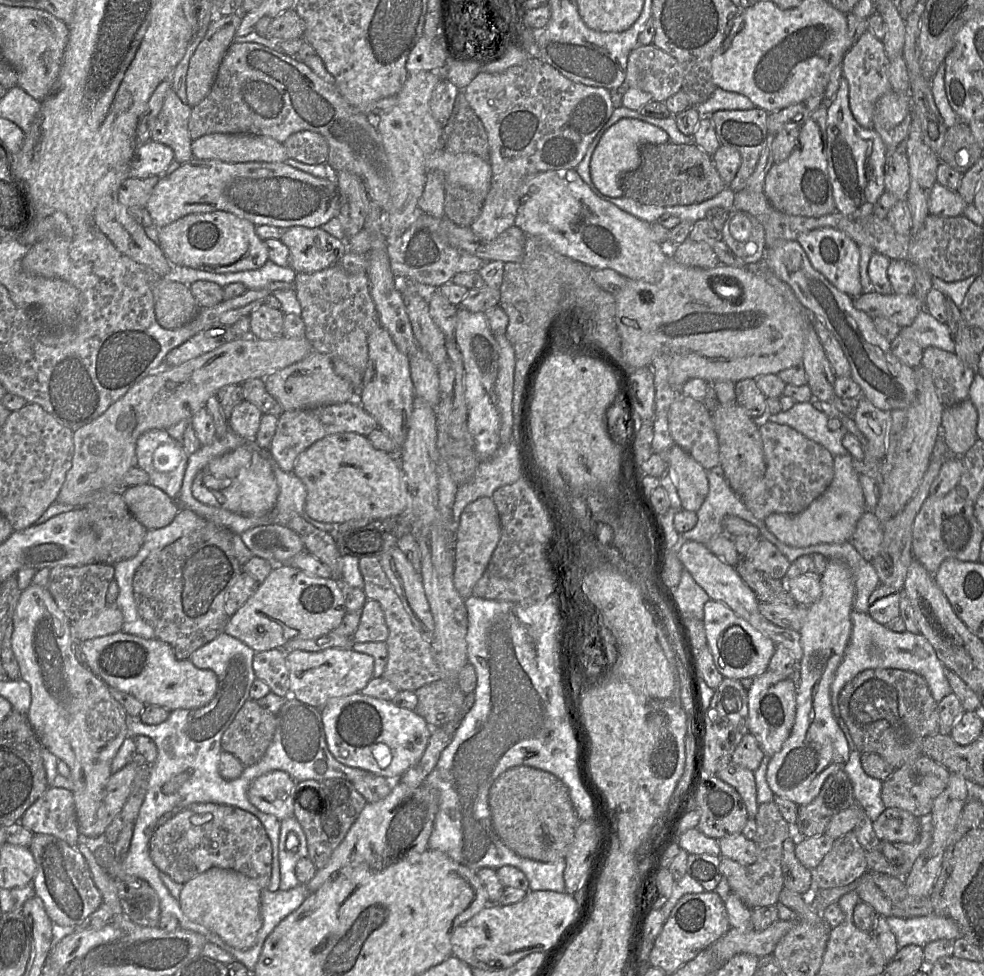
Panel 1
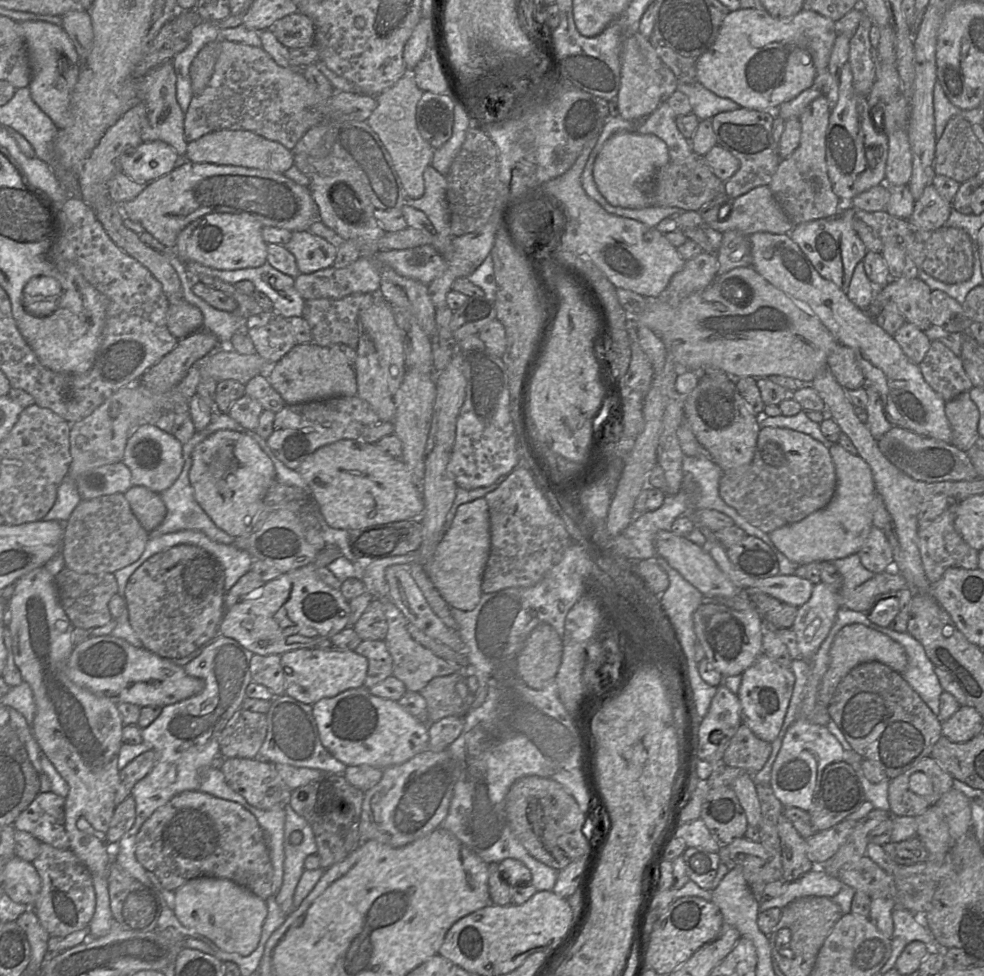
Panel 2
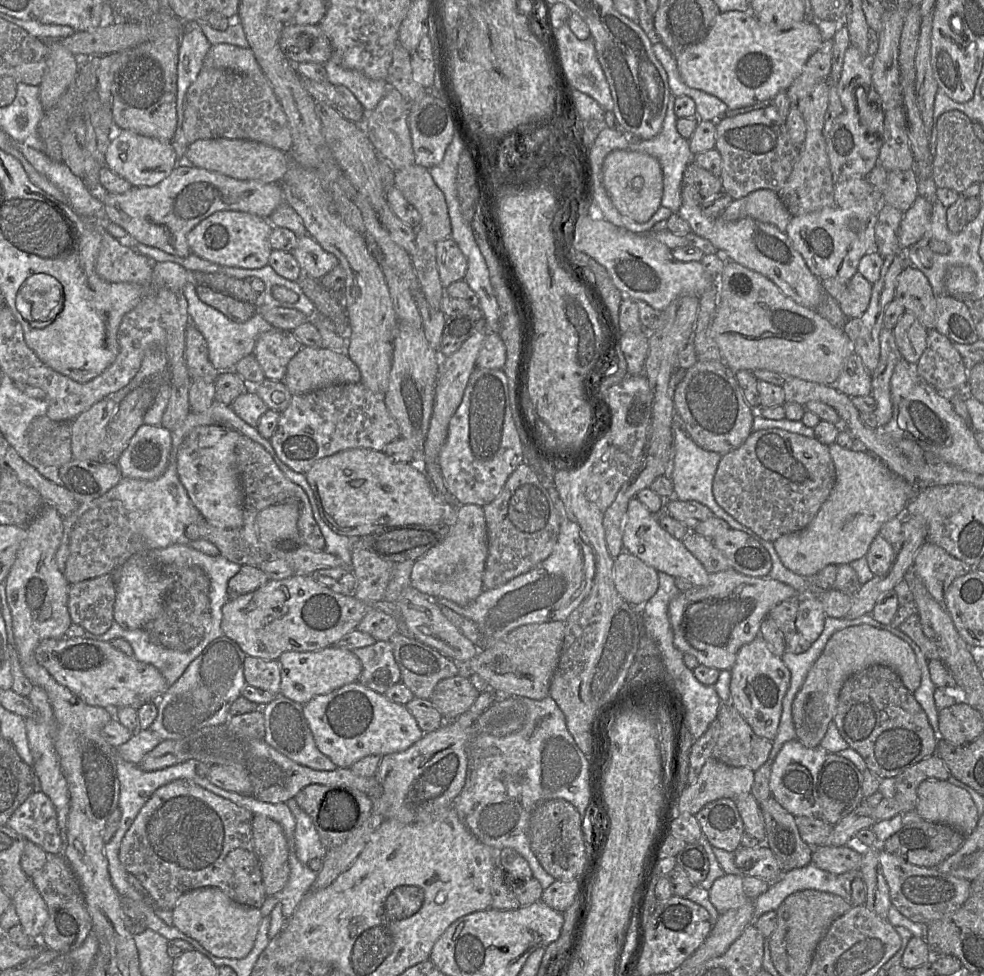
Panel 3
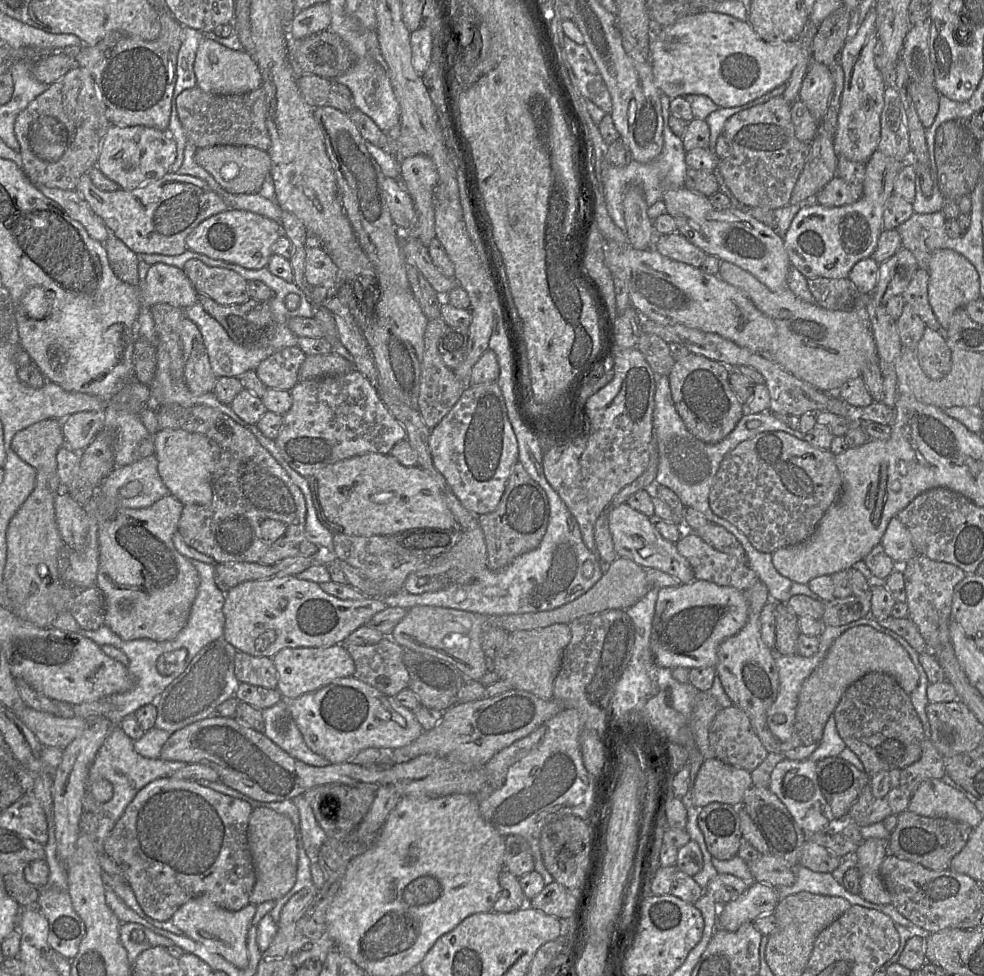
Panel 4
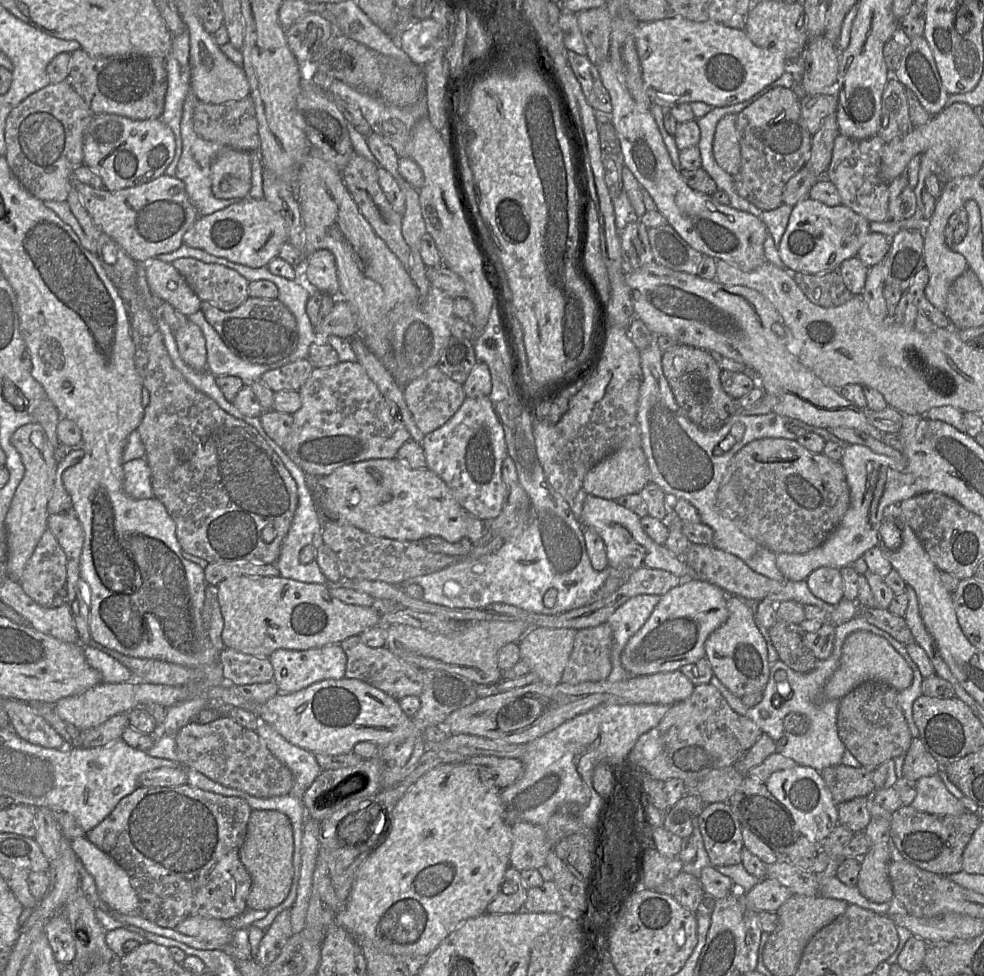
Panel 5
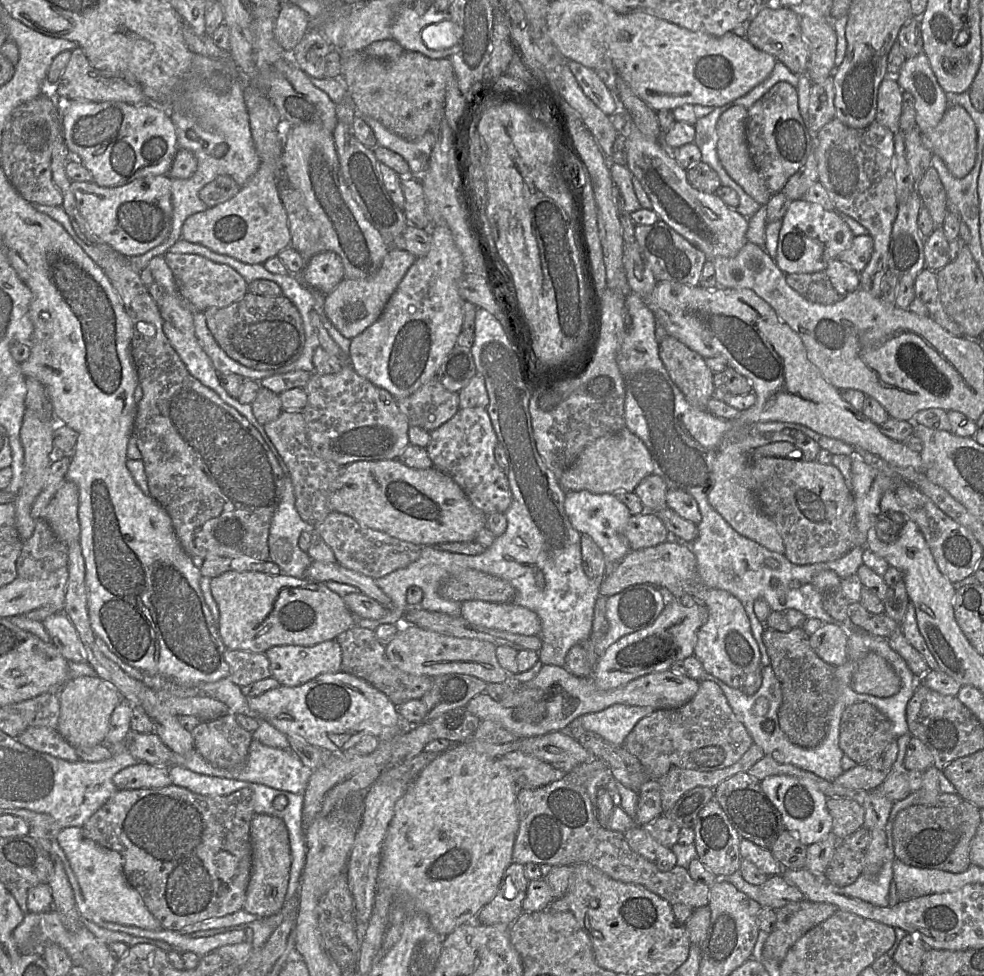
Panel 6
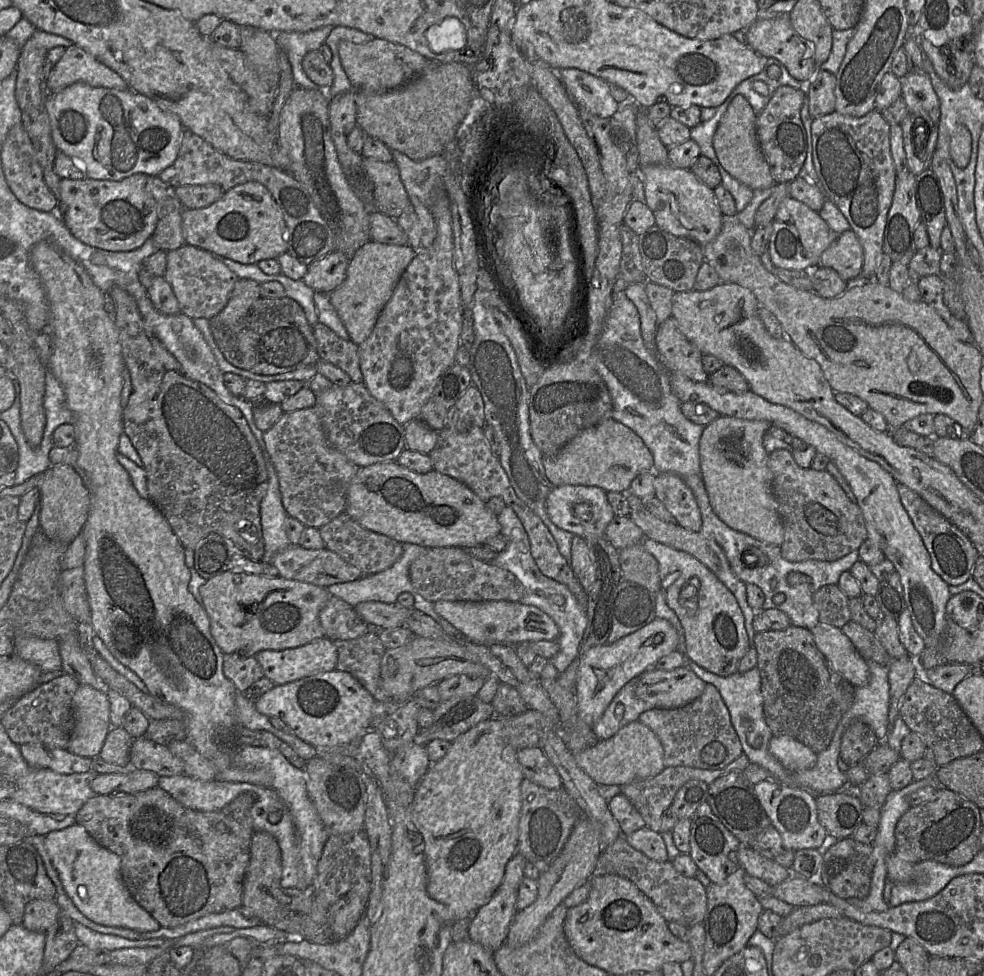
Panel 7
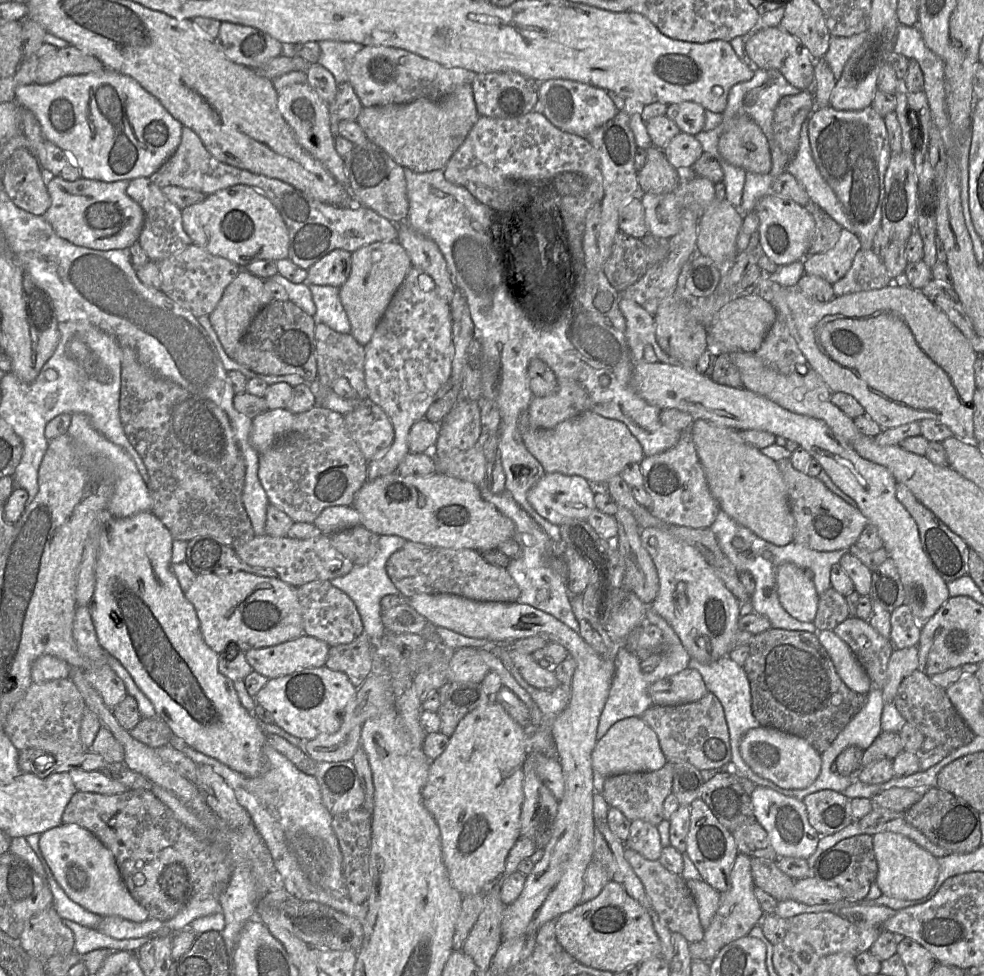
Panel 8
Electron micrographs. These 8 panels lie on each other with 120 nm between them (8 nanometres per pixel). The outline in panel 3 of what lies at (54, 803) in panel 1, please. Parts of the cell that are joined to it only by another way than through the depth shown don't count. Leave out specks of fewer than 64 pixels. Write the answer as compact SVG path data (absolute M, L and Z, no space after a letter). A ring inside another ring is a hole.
M34 791L11 815L6 826L41 847L48 855L63 854L57 812L43 792Z

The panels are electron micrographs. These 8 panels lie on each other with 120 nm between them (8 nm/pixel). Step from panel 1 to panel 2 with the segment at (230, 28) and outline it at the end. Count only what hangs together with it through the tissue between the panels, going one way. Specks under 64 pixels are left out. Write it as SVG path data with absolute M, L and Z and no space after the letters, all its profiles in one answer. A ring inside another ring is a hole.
M220 41L206 44L196 55L190 66L193 94L200 94L209 83L220 53Z

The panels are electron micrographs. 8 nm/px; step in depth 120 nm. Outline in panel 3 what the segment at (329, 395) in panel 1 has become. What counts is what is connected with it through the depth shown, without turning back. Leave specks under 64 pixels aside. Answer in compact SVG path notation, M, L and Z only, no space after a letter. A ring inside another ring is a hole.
M303 346L288 363L282 382L292 395L298 395L334 384L361 382L361 372L345 352L337 352L325 347L314 348Z

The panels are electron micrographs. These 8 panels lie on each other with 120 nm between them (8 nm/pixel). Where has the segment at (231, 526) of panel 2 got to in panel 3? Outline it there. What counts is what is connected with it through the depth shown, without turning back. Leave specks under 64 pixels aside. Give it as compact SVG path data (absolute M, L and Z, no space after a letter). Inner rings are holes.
M198 426L183 441L177 456L177 474L192 503L210 524L219 528L238 528L243 523L244 494L235 452L240 435L222 426Z

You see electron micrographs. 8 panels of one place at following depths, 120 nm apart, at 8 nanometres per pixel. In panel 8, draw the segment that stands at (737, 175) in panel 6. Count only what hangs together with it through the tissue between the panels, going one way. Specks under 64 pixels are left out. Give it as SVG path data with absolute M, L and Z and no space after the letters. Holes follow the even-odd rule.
M747 115L721 135L718 143L721 156L746 172L767 174L772 167L771 153L762 129Z

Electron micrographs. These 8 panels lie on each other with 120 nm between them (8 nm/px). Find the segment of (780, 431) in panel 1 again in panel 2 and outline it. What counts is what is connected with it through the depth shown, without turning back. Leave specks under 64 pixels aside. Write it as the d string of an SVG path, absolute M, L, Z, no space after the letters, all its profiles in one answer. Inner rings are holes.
M763 427L753 460L748 465L724 471L719 494L750 524L771 533L826 507L834 496L836 484L835 465L824 444L799 431Z

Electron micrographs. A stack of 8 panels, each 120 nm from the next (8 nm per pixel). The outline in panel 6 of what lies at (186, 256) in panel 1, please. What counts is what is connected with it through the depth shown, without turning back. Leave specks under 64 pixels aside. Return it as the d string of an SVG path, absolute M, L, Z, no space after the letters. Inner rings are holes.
M260 162L257 171L235 196L190 215L183 224L181 237L248 264L263 264L289 247L291 235L288 216L271 166Z

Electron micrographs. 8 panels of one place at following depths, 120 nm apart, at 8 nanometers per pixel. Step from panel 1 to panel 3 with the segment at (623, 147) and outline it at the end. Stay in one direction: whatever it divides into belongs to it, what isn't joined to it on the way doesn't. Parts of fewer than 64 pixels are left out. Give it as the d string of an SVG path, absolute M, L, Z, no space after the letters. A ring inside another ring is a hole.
M632 150L610 152L602 165L602 182L616 209L635 222L647 222L661 206L663 173L659 161L649 154Z

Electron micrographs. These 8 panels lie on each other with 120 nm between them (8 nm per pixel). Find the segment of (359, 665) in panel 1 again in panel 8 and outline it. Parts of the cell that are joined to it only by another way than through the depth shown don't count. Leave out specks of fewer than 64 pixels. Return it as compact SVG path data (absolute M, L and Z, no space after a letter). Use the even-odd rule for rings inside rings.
M301 636L278 645L244 651L253 670L268 679L325 666L330 646L317 638Z

